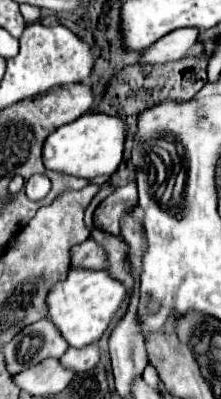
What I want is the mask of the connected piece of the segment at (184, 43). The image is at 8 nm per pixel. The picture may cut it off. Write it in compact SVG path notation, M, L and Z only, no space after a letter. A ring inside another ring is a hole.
M194 27L176 29L170 35L164 35L162 39L158 39L154 45L150 45L142 53L140 63L158 65L158 63L168 63L168 61L178 61L186 55L186 51L190 51L196 45L196 37L198 37L198 29Z

